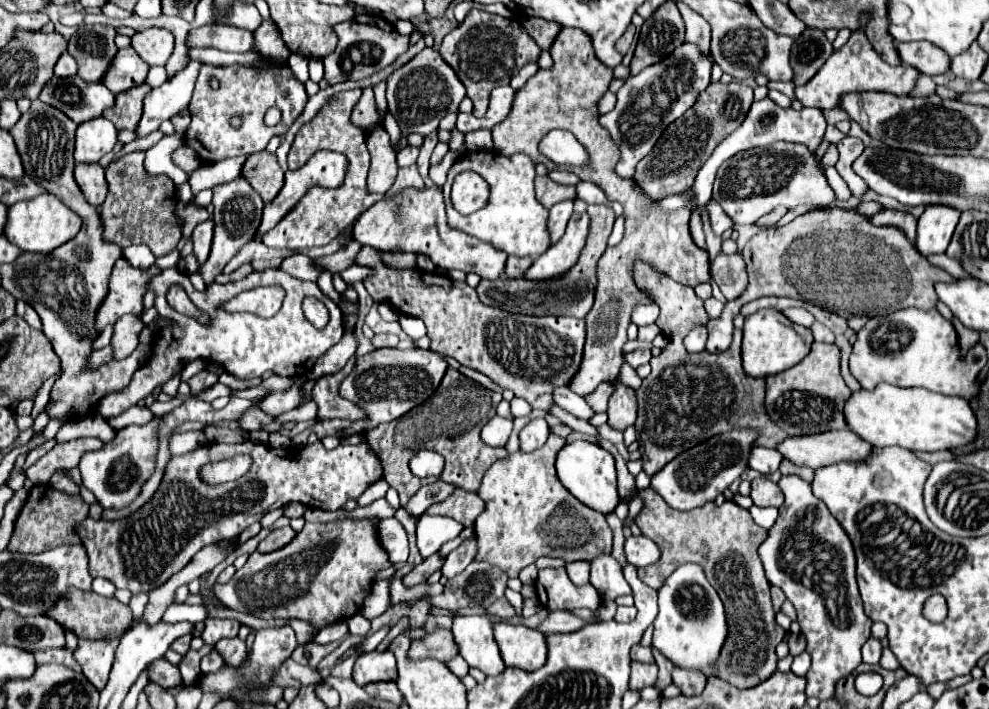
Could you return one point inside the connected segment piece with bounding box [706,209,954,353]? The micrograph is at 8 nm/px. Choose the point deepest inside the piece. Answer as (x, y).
(837, 259)

